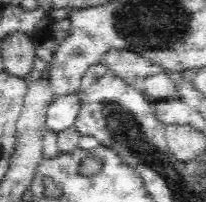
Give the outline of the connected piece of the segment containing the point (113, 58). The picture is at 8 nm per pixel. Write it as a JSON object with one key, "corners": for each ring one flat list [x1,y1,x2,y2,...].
{"corners":[[109,49,102,59,113,74,136,87,140,87,146,77,155,75,160,68,142,55,125,49]]}

